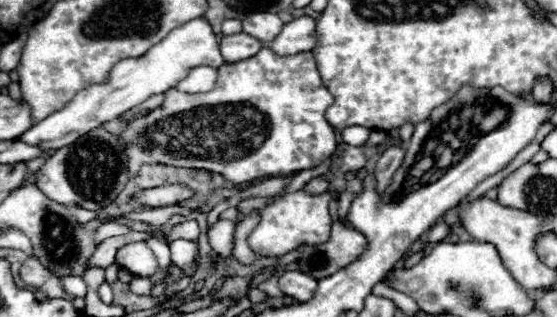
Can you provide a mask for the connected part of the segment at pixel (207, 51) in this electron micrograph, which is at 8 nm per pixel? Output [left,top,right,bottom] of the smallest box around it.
[20,17,224,149]

